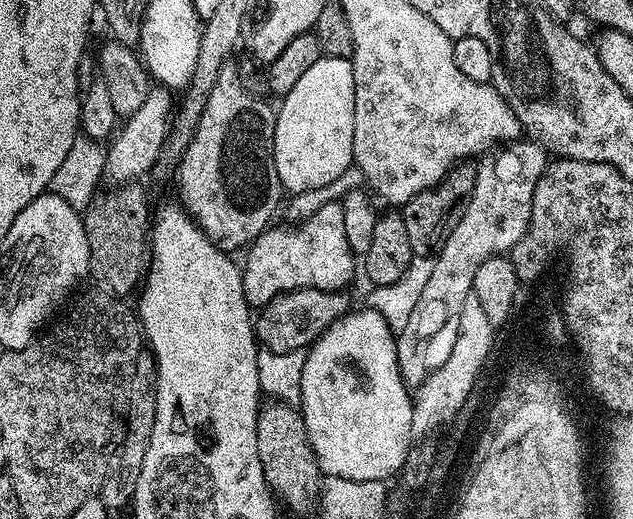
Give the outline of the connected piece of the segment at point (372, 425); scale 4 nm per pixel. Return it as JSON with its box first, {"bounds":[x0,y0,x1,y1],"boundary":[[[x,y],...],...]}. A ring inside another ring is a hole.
{"bounds":[297,308,415,482],"boundary":[[[374,308],[352,309],[335,322],[330,322],[311,342],[306,351],[307,358],[305,354],[301,362],[297,403],[303,409],[301,430],[305,442],[311,445],[310,453],[324,475],[381,482],[390,479],[390,474],[395,476],[402,471],[411,440],[407,437],[408,421],[415,407],[412,406],[409,388],[399,374],[397,350],[396,335],[390,321]]]}

